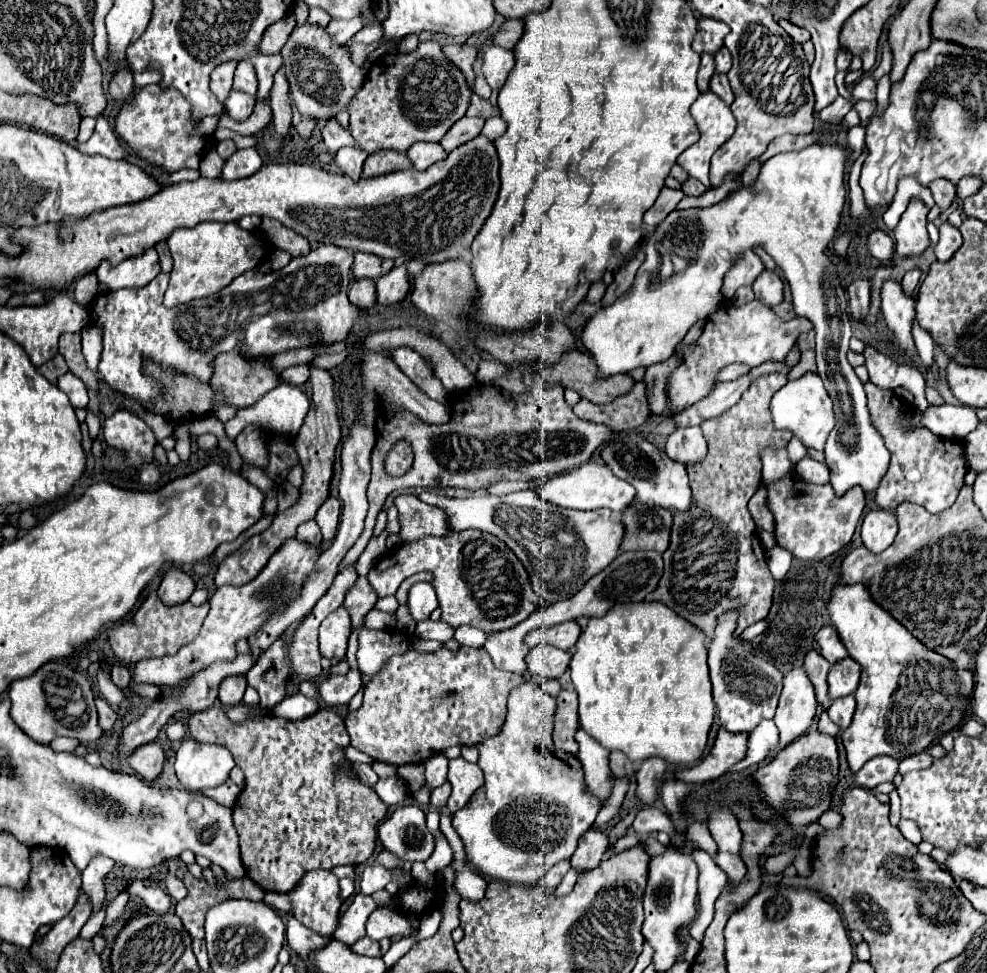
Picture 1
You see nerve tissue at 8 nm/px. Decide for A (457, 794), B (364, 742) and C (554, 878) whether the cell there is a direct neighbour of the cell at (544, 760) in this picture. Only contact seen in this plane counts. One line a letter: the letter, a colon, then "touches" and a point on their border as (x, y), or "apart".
A: touches (476, 791)
B: touches (505, 716)
C: touches (553, 865)

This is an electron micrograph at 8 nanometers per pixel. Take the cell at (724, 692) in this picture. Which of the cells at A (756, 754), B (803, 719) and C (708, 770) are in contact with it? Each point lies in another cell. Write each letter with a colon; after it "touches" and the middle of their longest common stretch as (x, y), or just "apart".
A: touches (759, 723)
B: touches (778, 697)
C: touches (733, 732)

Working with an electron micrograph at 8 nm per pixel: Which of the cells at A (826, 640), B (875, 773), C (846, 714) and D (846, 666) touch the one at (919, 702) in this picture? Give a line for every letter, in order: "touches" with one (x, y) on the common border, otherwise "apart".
A: touches (840, 639)
B: touches (877, 756)
C: touches (853, 714)
D: touches (860, 672)

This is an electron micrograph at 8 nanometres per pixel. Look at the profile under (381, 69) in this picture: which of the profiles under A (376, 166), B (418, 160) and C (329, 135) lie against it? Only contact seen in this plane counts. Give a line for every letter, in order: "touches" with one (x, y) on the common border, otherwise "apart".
A: touches (388, 149)
B: touches (423, 140)
C: touches (352, 136)

